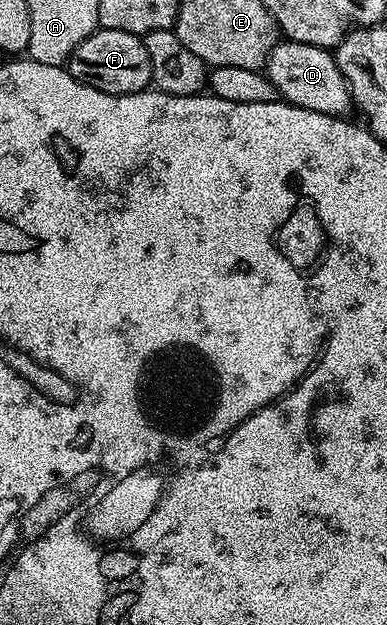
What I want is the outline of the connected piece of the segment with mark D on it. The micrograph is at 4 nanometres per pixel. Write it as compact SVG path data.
M282 39L271 50L263 71L275 86L280 99L303 110L315 110L319 114L344 117L348 113L345 111L353 104L349 83L343 78L337 65L337 57L330 49Z

